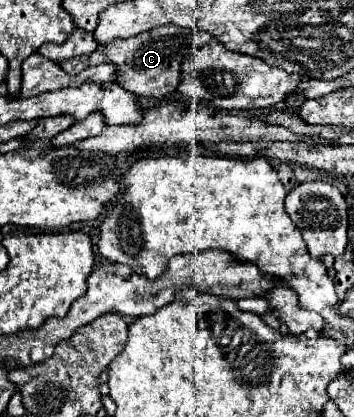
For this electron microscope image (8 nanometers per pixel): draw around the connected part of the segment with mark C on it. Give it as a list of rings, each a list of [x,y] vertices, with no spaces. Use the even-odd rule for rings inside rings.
[[[164,25],[156,27],[152,31],[128,37],[128,39],[116,39],[110,45],[100,45],[94,53],[84,57],[74,57],[70,61],[62,61],[60,67],[68,75],[78,75],[86,67],[94,67],[100,63],[112,63],[116,69],[116,83],[124,87],[126,91],[140,95],[140,97],[164,97],[172,93],[180,83],[180,63],[198,49],[198,45],[206,45],[212,39],[206,31],[194,31],[194,29],[182,29],[176,25]]]

